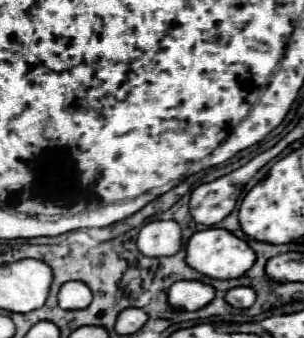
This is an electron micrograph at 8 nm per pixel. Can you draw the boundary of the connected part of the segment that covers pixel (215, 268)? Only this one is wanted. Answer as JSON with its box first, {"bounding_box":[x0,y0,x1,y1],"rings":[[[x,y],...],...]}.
{"bounding_box":[185,229,255,279],"rings":[[[203,229],[193,233],[193,237],[185,245],[185,253],[187,253],[185,257],[187,265],[211,279],[237,279],[245,271],[249,271],[255,261],[253,249],[243,239],[235,237],[225,229]]]}

